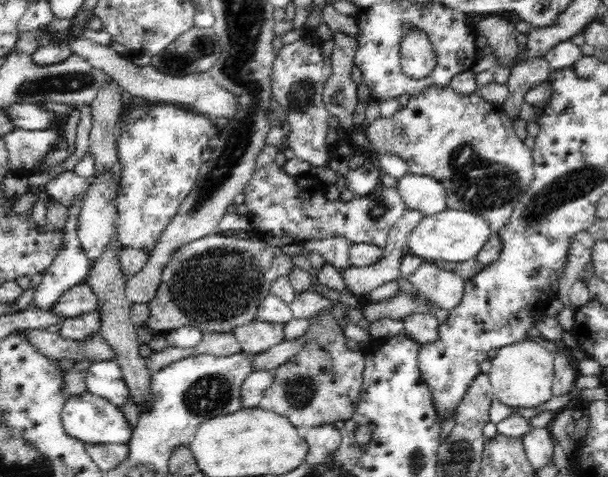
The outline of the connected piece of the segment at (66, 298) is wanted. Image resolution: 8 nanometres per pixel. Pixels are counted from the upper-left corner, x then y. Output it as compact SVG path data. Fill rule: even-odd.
M86 283L70 288L55 302L50 313L66 318L76 318L92 313L98 306L99 298Z

